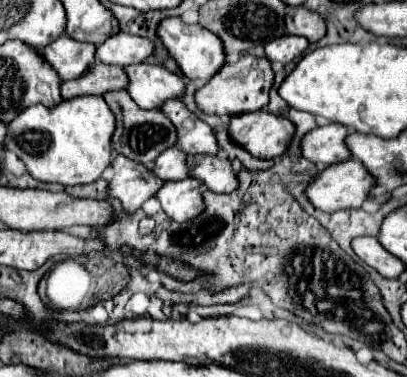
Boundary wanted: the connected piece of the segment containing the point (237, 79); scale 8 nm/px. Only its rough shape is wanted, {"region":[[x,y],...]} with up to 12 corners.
{"region":[[241,55],[195,93],[207,115],[269,103],[269,59]]}

